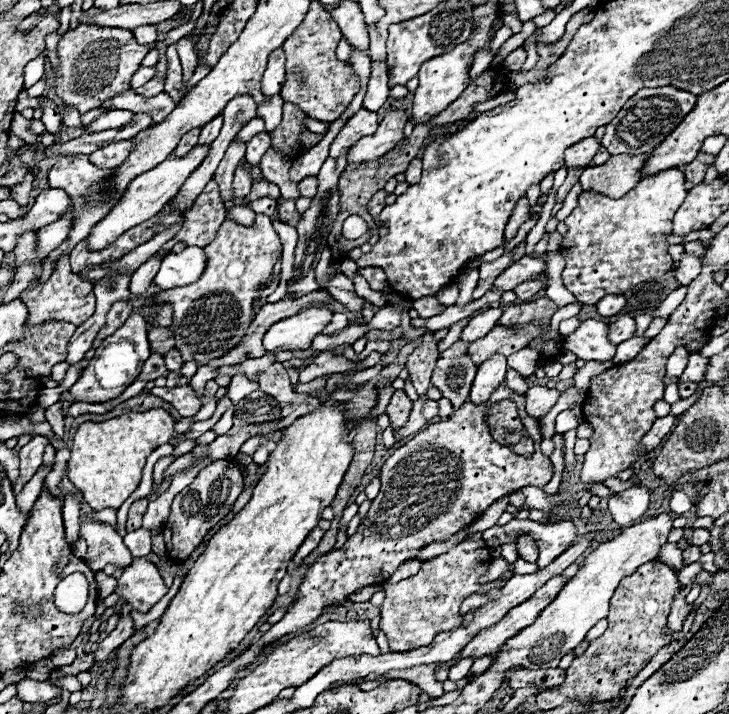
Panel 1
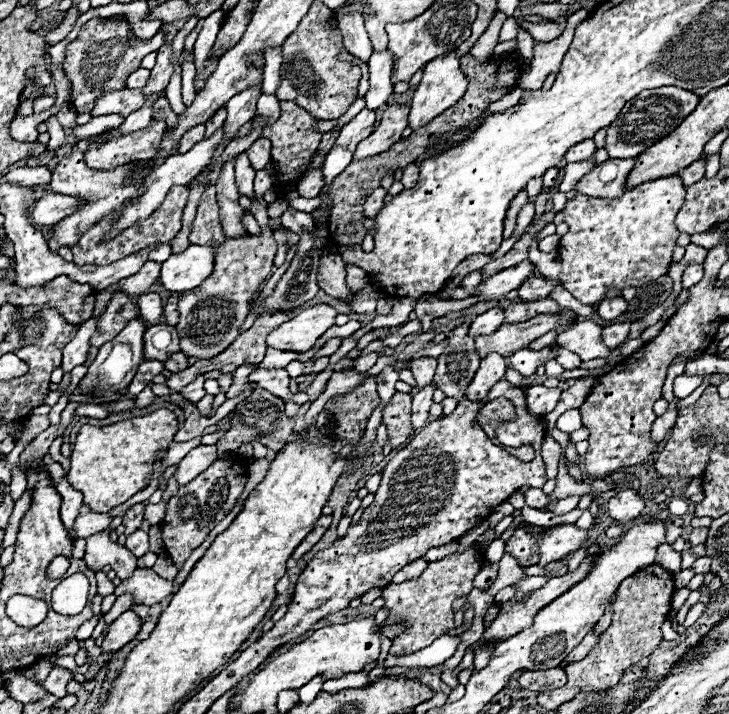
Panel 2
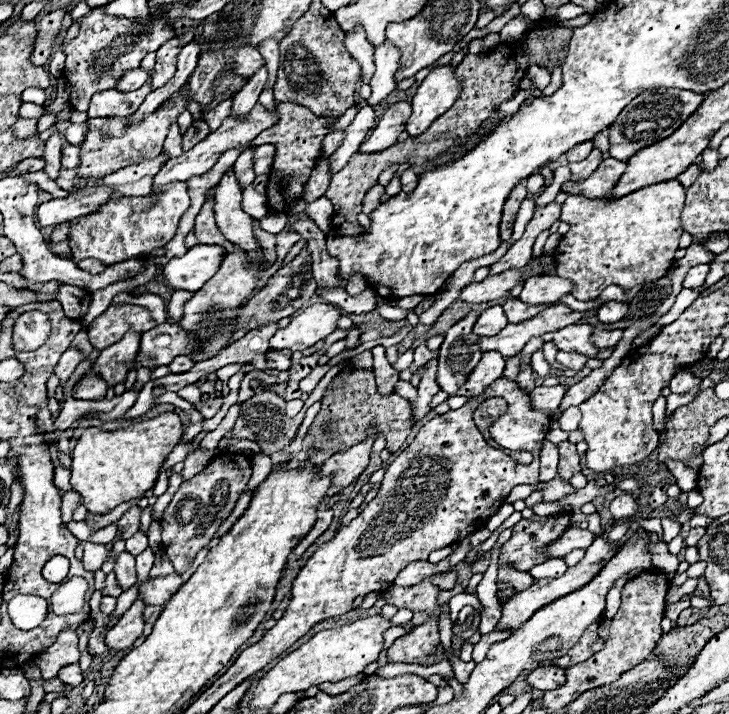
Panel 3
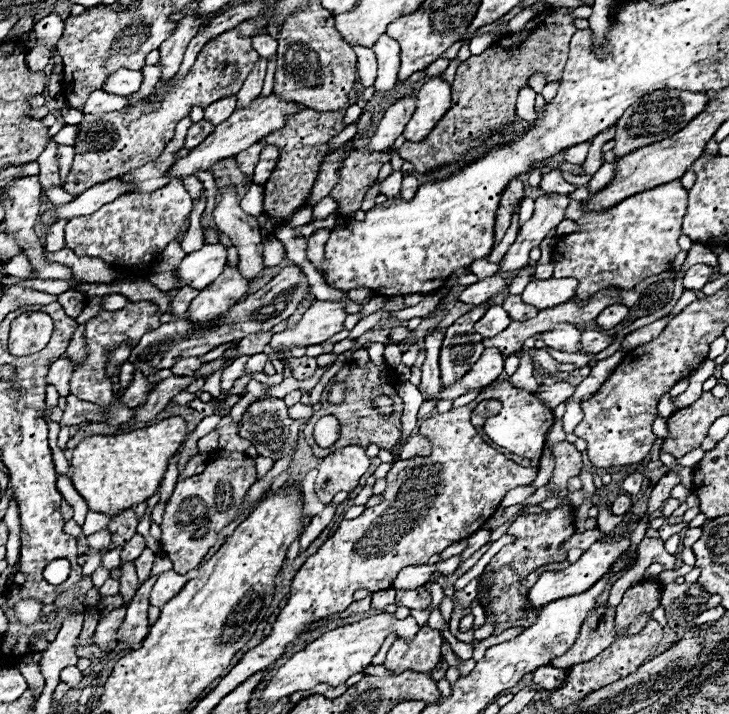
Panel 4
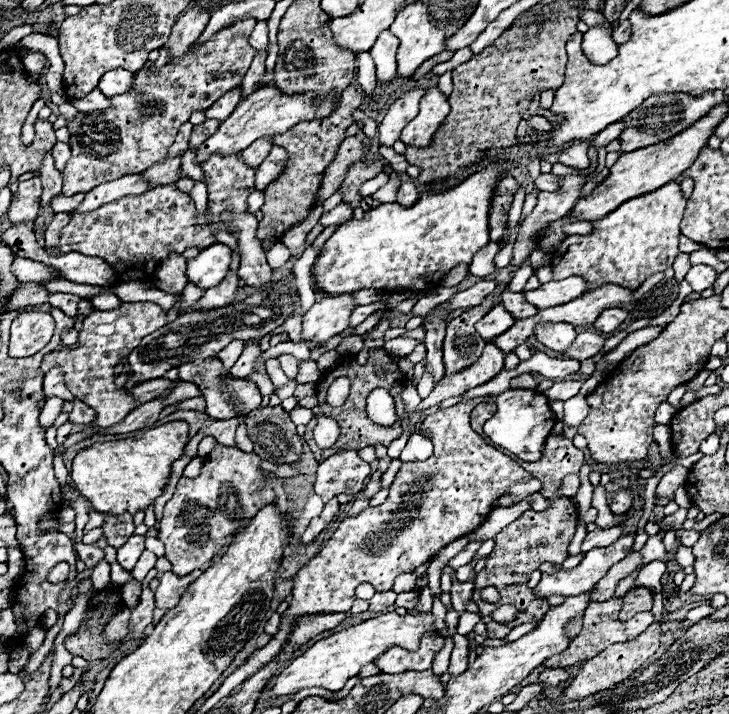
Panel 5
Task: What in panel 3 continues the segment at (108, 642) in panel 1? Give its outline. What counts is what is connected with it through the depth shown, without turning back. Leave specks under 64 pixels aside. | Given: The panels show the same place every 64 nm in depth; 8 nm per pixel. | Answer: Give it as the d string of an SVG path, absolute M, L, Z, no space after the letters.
M138 596L138 600L130 606L130 610L126 610L120 618L120 622L108 632L106 636L106 646L114 648L114 650L124 650L130 648L144 632L144 612L146 604L142 602L142 598Z

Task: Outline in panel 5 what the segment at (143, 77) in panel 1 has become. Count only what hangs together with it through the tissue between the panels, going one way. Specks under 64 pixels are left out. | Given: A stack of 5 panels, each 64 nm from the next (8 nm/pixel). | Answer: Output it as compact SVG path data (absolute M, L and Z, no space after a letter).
M112 70L112 72L106 72L102 78L100 78L100 84L98 84L98 90L104 94L104 96L116 96L120 92L126 92L130 90L132 86L132 72L126 72L126 70Z

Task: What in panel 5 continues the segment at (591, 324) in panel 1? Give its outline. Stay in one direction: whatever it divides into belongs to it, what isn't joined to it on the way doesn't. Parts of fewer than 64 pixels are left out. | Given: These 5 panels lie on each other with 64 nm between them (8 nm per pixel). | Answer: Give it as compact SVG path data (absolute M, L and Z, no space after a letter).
M540 322L534 328L534 336L546 348L564 352L574 342L576 330L572 324L566 324L566 322Z

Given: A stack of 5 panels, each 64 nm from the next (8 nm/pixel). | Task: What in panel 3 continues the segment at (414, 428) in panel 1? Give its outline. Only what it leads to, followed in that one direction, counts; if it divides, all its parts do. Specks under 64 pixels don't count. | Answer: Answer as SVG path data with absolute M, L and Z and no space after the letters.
M434 356L434 358L426 364L426 372L424 372L424 376L422 376L422 380L420 380L420 386L418 386L418 402L416 402L416 412L414 412L416 422L430 412L428 404L430 404L432 396L434 396L436 392L440 392L438 382L436 382L436 370L438 370L438 358Z

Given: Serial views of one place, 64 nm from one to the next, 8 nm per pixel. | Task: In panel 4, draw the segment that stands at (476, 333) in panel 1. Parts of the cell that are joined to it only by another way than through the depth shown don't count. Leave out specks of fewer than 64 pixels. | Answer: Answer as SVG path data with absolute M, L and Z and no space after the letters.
M490 306L488 312L482 316L482 320L478 320L478 324L474 326L474 330L478 334L482 334L484 338L492 338L498 332L506 330L510 326L510 316L506 314L506 310L502 306Z

